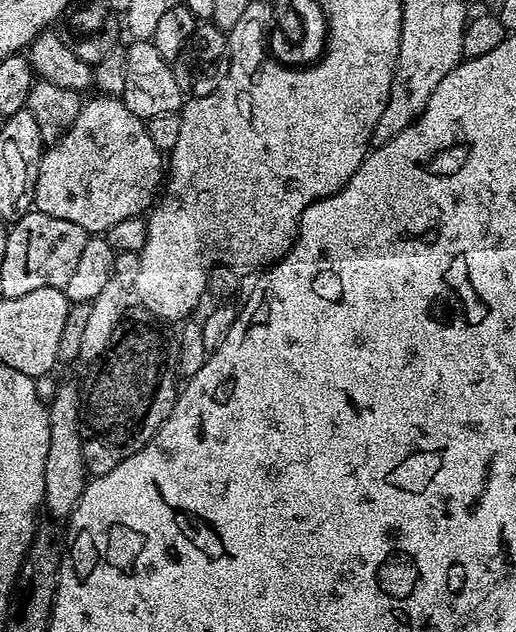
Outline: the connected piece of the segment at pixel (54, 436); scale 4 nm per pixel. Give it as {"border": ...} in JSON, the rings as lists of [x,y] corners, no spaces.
{"border":[[[60,384],[52,396],[52,404],[47,405],[50,422],[50,450],[46,450],[46,486],[44,487],[43,507],[60,522],[72,515],[78,498],[82,498],[84,486],[90,473],[82,458],[82,438],[80,437],[80,401],[82,392],[72,384]]]}

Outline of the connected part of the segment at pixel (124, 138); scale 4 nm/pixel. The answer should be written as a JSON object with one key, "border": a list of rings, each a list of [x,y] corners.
{"border":[[[107,94],[93,97],[89,104],[81,103],[78,118],[74,118],[74,126],[66,130],[64,137],[45,147],[38,166],[34,208],[54,218],[66,218],[66,222],[82,226],[89,234],[104,234],[117,222],[143,217],[153,207],[166,176],[166,160],[150,139],[147,123],[130,114],[123,99]]]}

